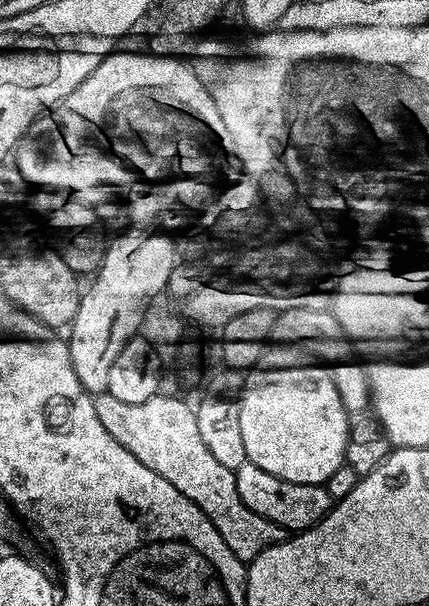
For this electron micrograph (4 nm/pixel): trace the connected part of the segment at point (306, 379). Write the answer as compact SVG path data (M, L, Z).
M280 356L276 360L273 368L257 366L247 373L244 377L244 388L240 392L240 409L238 419L240 429L242 429L242 443L246 445L248 463L254 466L262 466L266 474L274 474L274 478L282 478L286 482L302 482L303 484L322 484L327 485L330 474L338 470L338 466L344 464L346 454L346 442L348 441L348 412L342 406L342 398L338 398L338 386L334 386L334 378L331 371L323 363L311 362L312 364L296 364L292 356Z

